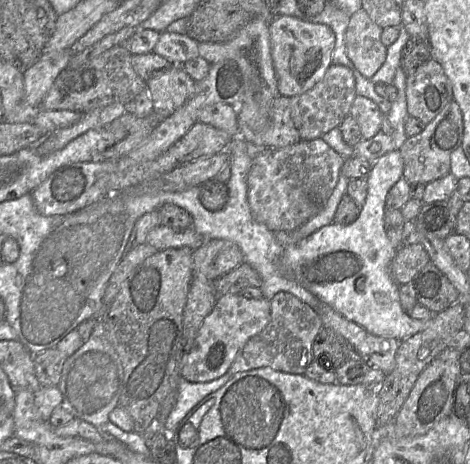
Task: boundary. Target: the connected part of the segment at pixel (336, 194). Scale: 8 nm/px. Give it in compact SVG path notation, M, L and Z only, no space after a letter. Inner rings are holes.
M340 174L338 183L324 208L301 227L290 232L292 235L295 235L296 242L306 239L320 228L333 223L338 204L346 194L349 181L350 180L347 177Z

